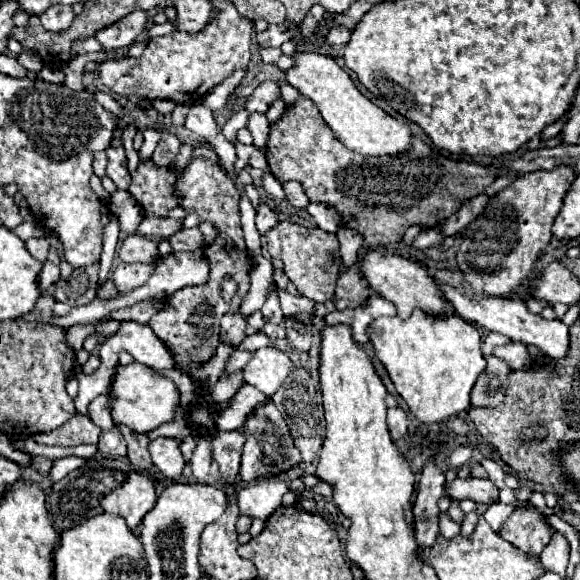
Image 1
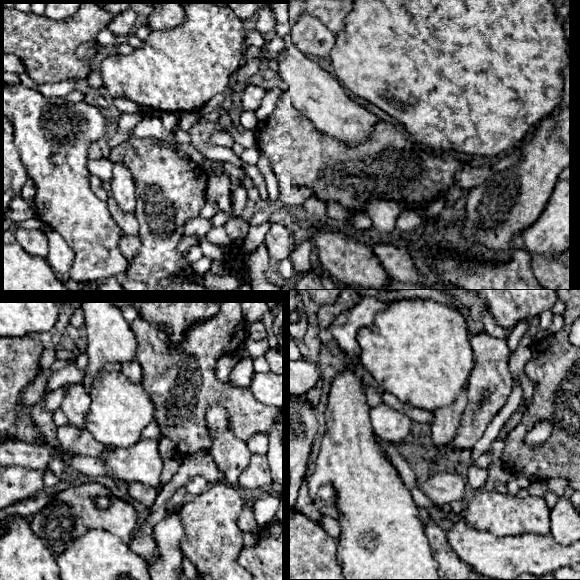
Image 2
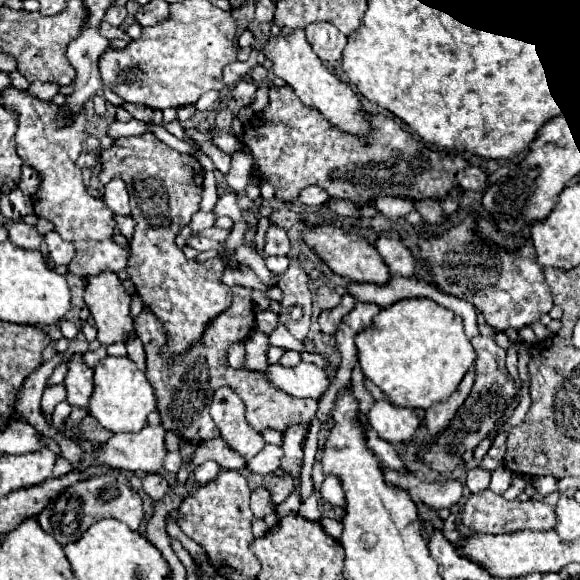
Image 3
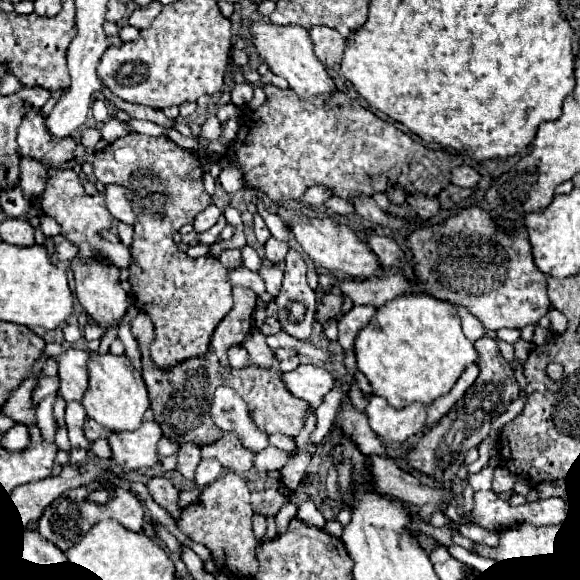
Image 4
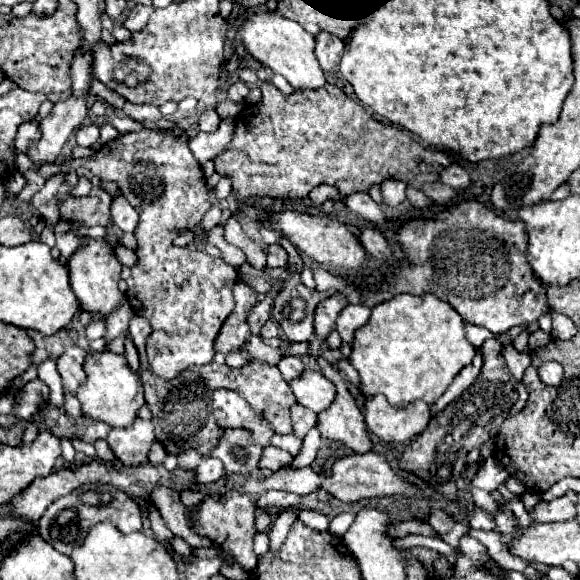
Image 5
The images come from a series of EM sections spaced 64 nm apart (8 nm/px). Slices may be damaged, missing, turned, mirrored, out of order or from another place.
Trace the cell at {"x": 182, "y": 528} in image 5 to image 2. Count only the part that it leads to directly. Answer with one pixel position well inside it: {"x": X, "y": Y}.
{"x": 146, "y": 495}

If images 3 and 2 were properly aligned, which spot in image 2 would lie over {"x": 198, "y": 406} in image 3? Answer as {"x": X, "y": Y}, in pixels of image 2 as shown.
{"x": 189, "y": 419}

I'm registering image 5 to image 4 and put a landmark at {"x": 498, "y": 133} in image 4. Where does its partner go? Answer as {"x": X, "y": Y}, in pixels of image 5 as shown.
{"x": 498, "y": 133}

